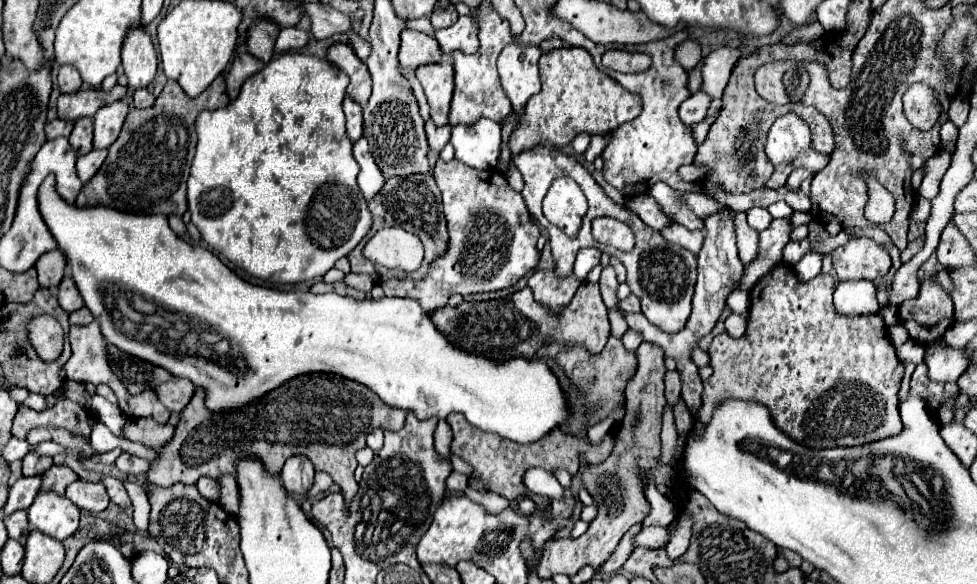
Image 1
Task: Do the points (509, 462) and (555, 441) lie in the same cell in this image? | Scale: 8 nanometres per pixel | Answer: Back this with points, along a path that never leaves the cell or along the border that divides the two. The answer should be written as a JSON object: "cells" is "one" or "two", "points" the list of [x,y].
{"cells":"one","points":[[519,464]]}

